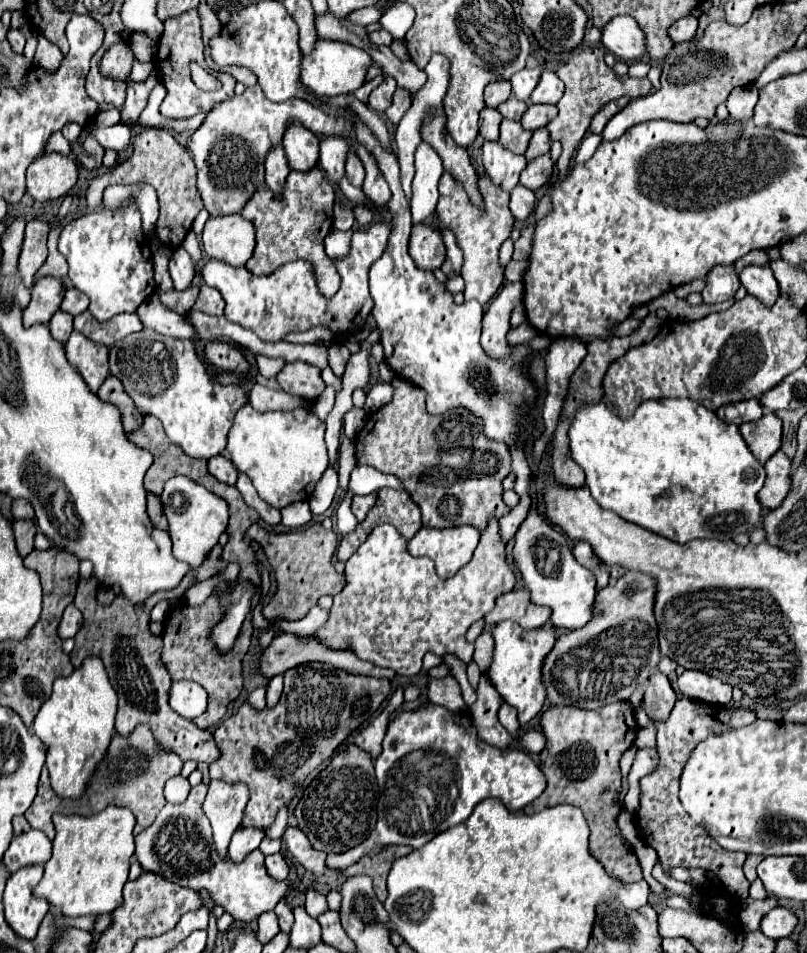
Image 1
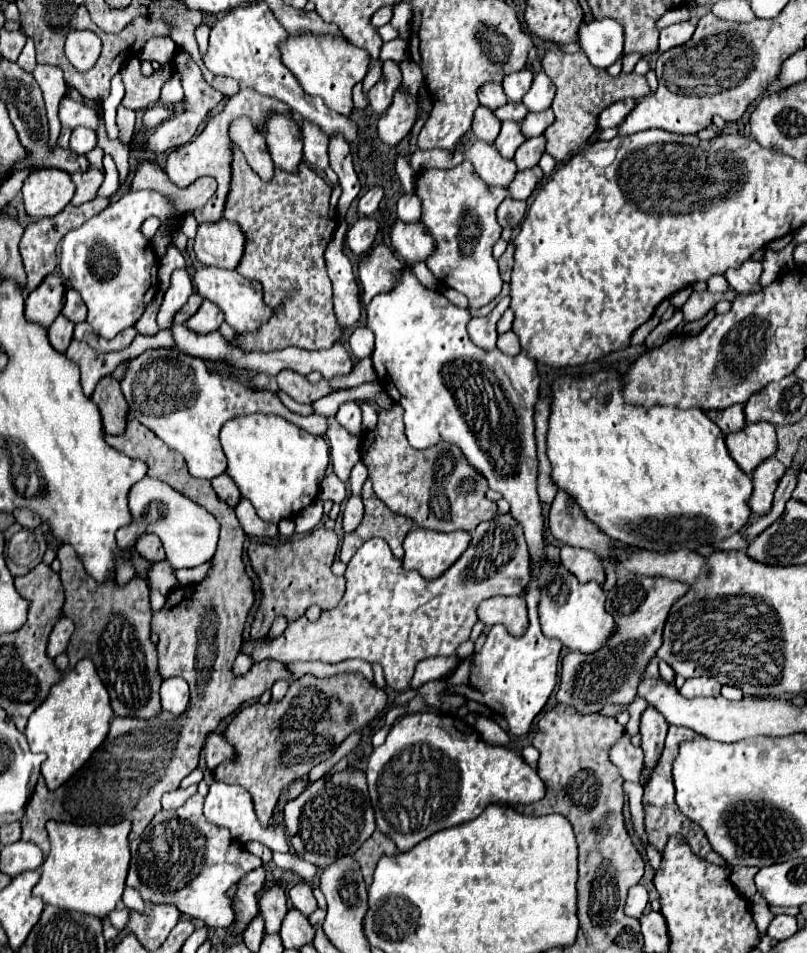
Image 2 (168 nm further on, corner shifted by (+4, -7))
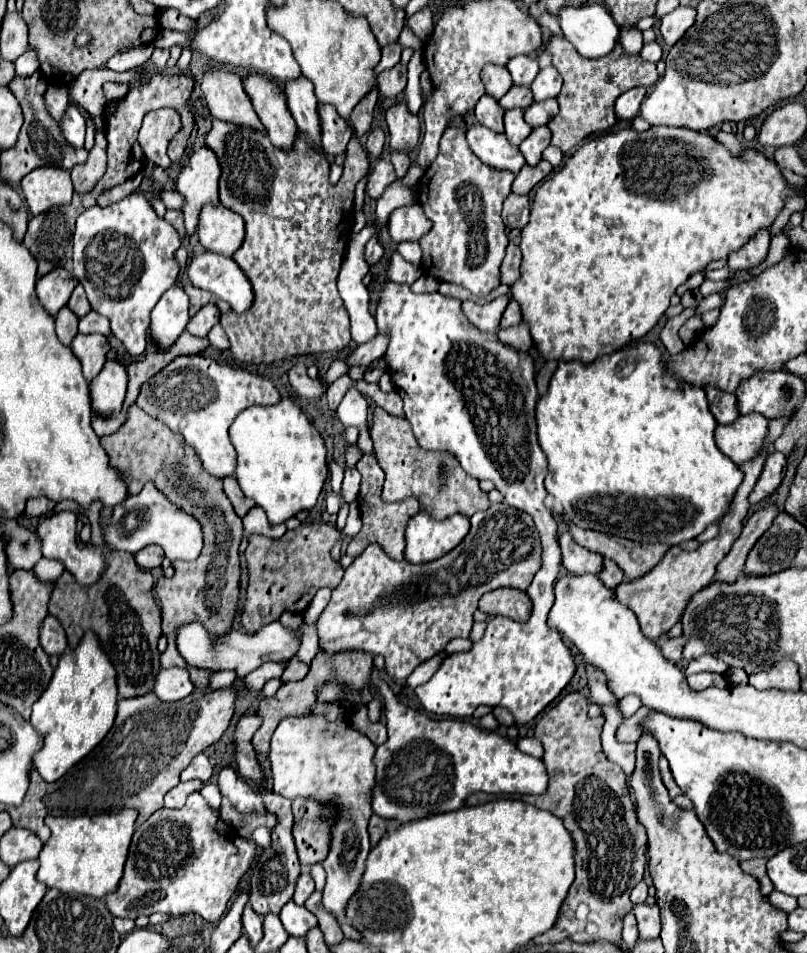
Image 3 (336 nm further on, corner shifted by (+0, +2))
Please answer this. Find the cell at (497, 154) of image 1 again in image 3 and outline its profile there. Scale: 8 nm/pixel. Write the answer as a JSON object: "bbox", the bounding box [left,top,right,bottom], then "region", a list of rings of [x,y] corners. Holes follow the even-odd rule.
{"bbox":[467,124,525,174],"region":[[[475,124],[467,130],[467,142],[473,154],[491,168],[517,174],[525,166],[523,154],[519,152],[519,148],[509,144],[505,134],[497,134],[481,124]]]}

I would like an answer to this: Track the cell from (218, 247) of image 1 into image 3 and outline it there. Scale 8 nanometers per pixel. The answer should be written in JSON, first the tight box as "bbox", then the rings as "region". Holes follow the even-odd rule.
{"bbox":[197,206,245,256],"region":[[[203,206],[199,214],[197,234],[199,242],[205,250],[233,256],[245,238],[245,224],[243,218],[225,208],[225,206]]]}

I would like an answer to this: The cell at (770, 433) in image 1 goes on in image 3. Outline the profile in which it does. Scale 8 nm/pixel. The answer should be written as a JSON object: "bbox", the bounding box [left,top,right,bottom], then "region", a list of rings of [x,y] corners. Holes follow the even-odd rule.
{"bbox":[715,414,767,464],"region":[[[761,414],[739,416],[733,424],[715,428],[717,448],[735,464],[743,464],[755,456],[767,436],[767,418]]]}

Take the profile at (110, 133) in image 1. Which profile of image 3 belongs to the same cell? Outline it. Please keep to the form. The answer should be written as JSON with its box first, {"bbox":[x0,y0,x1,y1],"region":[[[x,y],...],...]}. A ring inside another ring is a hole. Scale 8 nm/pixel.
{"bbox":[59,104,85,148],"region":[[[71,104],[71,108],[67,108],[67,116],[63,116],[63,120],[59,122],[59,128],[61,128],[65,140],[73,148],[83,148],[85,118],[83,118],[83,114],[79,112],[79,108],[75,104]]]}

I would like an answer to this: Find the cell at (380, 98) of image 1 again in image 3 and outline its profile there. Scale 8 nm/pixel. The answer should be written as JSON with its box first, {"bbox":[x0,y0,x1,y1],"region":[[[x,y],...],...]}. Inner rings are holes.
{"bbox":[377,62,407,96],"region":[[[401,62],[377,76],[377,88],[383,96],[401,94],[405,90],[405,84],[407,84],[407,66]]]}

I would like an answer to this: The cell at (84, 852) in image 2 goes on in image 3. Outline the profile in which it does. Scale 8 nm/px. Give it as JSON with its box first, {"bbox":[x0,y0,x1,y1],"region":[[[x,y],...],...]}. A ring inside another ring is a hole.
{"bbox":[37,808,137,898],"region":[[[133,808],[93,816],[47,816],[45,824],[51,828],[51,836],[39,854],[41,868],[37,872],[37,880],[47,888],[79,892],[93,898],[103,898],[105,894],[115,892],[123,876],[123,864],[135,832],[135,818],[137,812]]]}

